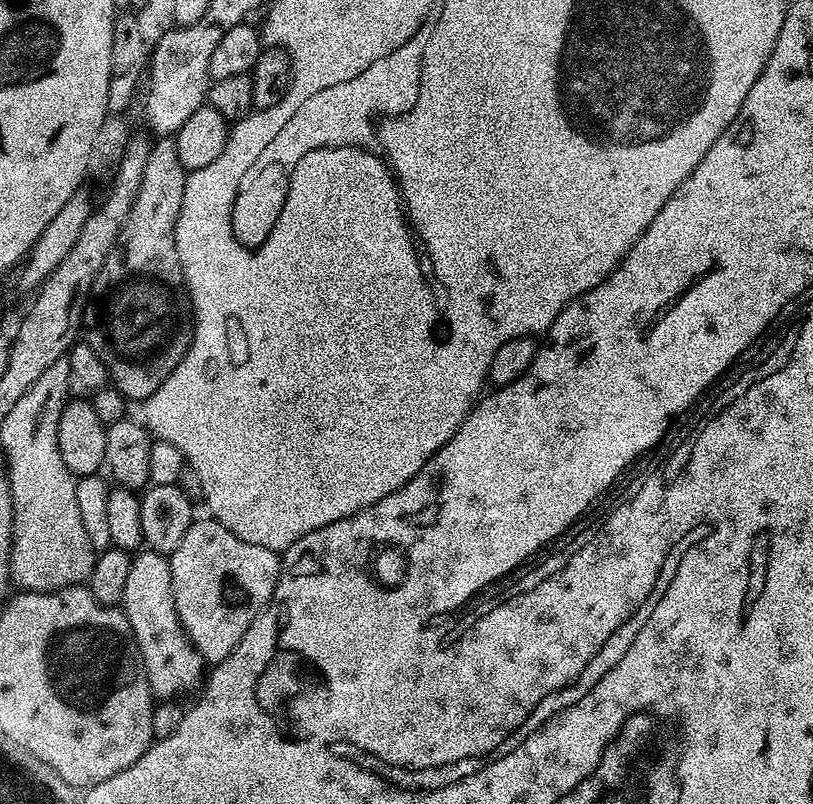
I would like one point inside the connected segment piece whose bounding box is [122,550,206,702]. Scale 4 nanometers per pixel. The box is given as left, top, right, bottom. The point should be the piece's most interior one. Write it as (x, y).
(172, 665)

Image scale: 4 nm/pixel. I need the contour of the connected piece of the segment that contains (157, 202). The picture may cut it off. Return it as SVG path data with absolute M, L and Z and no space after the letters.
M175 139L157 140L160 141L152 144L150 158L146 158L142 186L138 186L138 198L134 198L134 206L130 206L130 214L118 234L116 249L108 255L106 262L102 262L102 270L98 270L98 278L94 278L82 321L83 339L92 347L94 354L102 358L111 387L117 388L129 402L147 400L154 390L158 390L158 386L162 386L162 382L166 382L190 346L194 323L188 294L184 289L182 266L178 262L178 246L174 242L188 173L182 166L182 158L178 158Z

